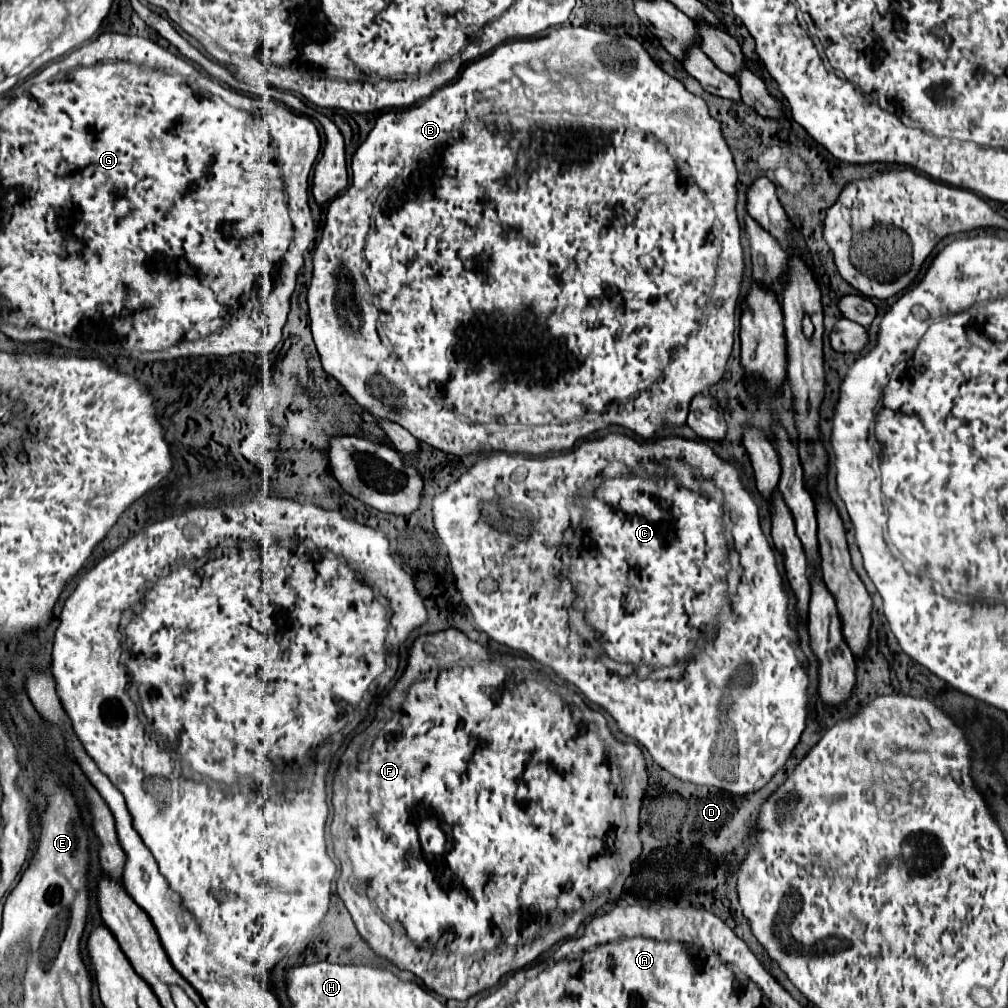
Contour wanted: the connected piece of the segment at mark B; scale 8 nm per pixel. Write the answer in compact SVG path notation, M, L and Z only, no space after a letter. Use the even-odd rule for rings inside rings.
M557 28L545 38L525 38L525 40L513 40L507 44L501 44L491 54L467 64L463 72L451 80L449 84L437 88L429 98L421 100L419 104L411 108L391 110L385 112L375 128L369 132L367 140L357 148L351 160L353 180L349 190L343 192L343 196L337 196L329 208L327 208L327 220L323 226L321 242L317 244L313 252L313 278L311 286L307 290L307 304L309 304L309 318L311 318L311 330L313 340L317 344L317 352L321 356L323 370L331 374L335 380L343 384L343 388L361 404L367 412L373 416L383 416L389 420L395 420L403 428L411 432L419 442L425 442L437 450L443 450L447 454L475 454L475 452L525 452L525 454L545 454L549 450L569 450L579 438L585 438L597 430L603 430L611 424L625 426L633 432L637 432L643 438L651 438L663 424L683 424L689 412L689 402L695 394L705 392L711 384L719 382L719 378L725 372L725 364L729 360L731 348L733 348L733 330L735 330L735 306L739 298L739 284L743 276L743 250L739 244L739 222L735 214L735 182L737 182L737 170L733 164L733 156L721 136L721 128L717 120L709 116L707 104L693 96L683 88L681 82L677 82L673 76L665 74L645 52L645 48L631 36L613 36L607 32L595 32L589 28ZM611 122L615 128L631 128L631 130L603 130L609 128ZM629 402L629 408L607 408L611 404L623 404Z

